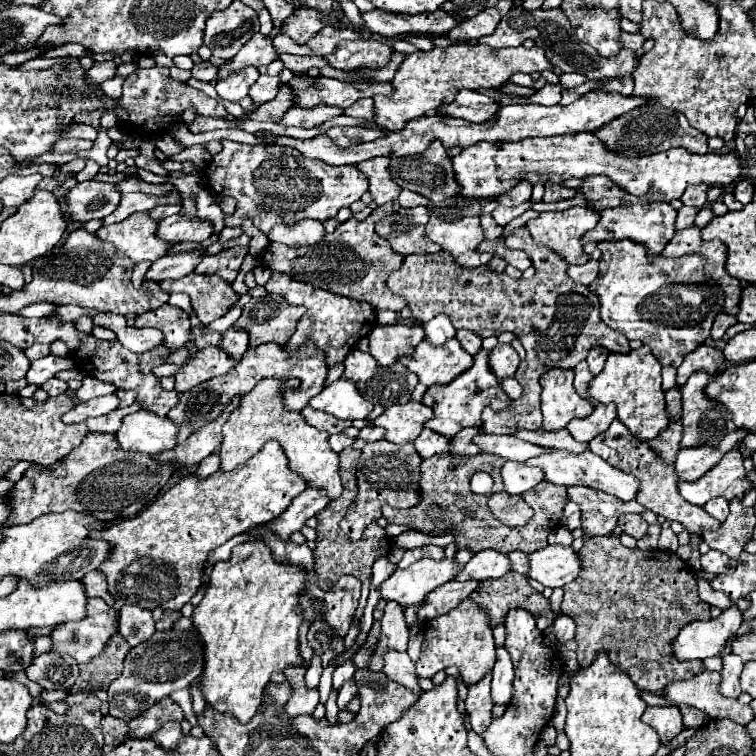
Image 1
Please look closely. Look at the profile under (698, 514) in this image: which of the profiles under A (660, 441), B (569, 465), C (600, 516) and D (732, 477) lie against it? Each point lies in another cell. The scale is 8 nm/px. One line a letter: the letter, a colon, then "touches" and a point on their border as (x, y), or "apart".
A: touches (656, 455)
B: touches (618, 468)
C: touches (640, 504)
D: touches (686, 499)

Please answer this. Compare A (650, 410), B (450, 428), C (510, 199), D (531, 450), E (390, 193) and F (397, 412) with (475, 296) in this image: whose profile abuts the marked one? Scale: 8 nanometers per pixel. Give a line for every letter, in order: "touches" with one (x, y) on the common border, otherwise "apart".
A: touches (621, 353)
B: touches (493, 410)
C: apart
D: touches (496, 433)
E: apart
F: apart

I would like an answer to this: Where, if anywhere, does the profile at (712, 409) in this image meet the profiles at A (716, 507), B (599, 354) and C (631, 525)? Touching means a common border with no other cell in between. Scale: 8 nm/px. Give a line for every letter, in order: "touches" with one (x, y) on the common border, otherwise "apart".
A: apart
B: apart
C: apart

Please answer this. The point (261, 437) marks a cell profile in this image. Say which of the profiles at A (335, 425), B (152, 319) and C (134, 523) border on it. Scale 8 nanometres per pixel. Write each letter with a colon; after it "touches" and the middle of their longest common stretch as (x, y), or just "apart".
A: touches (311, 424)
B: apart
C: touches (283, 453)

